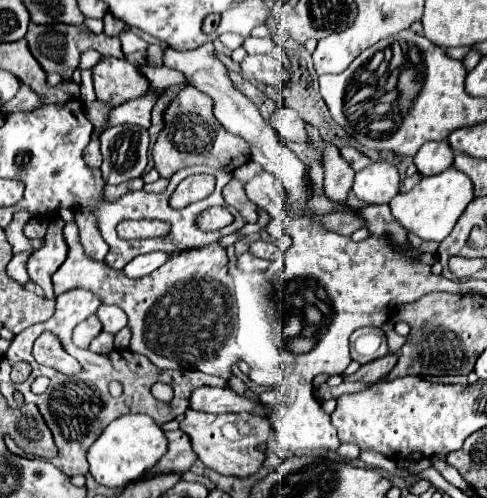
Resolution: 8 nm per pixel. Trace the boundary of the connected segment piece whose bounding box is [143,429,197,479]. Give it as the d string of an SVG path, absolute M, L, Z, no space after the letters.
M181 429L169 431L167 439L169 439L169 451L167 451L167 455L143 479L155 477L155 475L163 475L163 473L185 473L197 461L195 451L189 445L191 439L187 435L183 435Z

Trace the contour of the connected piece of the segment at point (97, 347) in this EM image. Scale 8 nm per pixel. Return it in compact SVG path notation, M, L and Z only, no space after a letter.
M101 331L101 333L89 343L89 349L95 351L95 353L109 353L111 349L115 349L115 347L113 347L113 335Z

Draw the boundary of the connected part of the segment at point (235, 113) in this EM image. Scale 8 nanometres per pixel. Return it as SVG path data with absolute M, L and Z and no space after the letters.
M205 43L193 51L175 51L175 49L165 49L163 51L163 63L171 69L177 69L181 73L185 73L189 85L197 87L199 91L207 93L209 97L213 97L215 101L215 117L219 119L221 125L225 125L227 131L243 137L249 147L251 147L251 159L255 163L259 163L267 173L275 175L280 179L289 198L290 207L297 209L307 209L307 211L317 211L317 213L333 213L333 211L347 211L347 205L337 205L331 203L327 195L317 197L307 181L307 171L305 171L305 163L301 159L295 157L293 151L289 151L277 137L275 131L265 123L265 119L259 115L259 111L255 111L255 105L251 105L251 101L247 101L247 97L243 97L243 93L235 93L235 89L231 89L231 81L227 81L227 69L225 65L215 57L213 53L213 43Z

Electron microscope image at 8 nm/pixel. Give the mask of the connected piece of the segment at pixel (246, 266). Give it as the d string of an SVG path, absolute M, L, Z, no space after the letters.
M243 253L243 255L239 255L239 261L237 261L237 265L243 269L243 271L257 271L257 269L261 269L261 259L257 259L255 255L251 255L251 253Z

